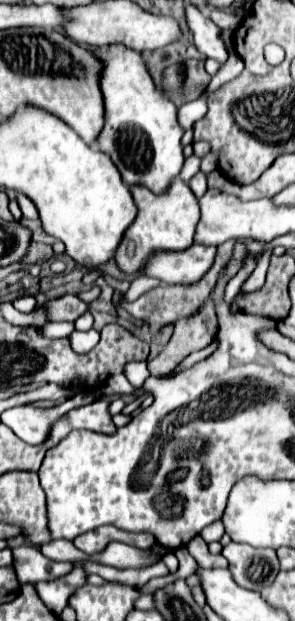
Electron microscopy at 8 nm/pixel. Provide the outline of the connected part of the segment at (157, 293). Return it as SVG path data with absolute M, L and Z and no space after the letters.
M240 238L240 240L224 242L222 246L218 246L218 256L216 256L216 264L212 266L212 272L208 272L208 276L204 276L204 280L200 280L200 284L192 284L192 288L180 288L180 286L166 286L166 288L160 288L160 286L158 286L158 288L148 290L148 292L142 294L136 302L130 302L130 304L120 304L120 296L122 296L122 294L120 294L120 292L114 292L112 302L114 302L114 306L126 308L134 318L138 318L138 320L142 320L144 324L148 324L152 334L158 334L164 326L176 324L176 320L180 320L180 318L194 316L194 314L202 308L202 304L210 298L212 290L214 290L216 284L218 284L220 272L222 272L222 270L228 266L228 262L232 260L232 252L234 252L234 246L236 246L238 242L242 242L242 244L248 248L248 256L256 256L256 254L260 254L262 248L264 248L264 244L260 244L260 242L254 240L254 238Z

